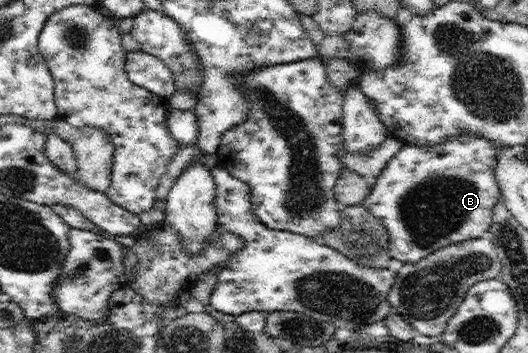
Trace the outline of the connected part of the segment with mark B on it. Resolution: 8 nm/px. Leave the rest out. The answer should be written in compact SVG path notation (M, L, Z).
M460 132L458 136L452 136L449 140L444 140L442 143L435 143L432 146L407 146L404 145L400 151L386 163L384 169L377 175L378 180L372 186L371 192L360 203L374 217L377 217L387 229L390 236L389 250L391 256L404 264L411 264L420 261L423 257L430 255L432 252L437 252L443 247L450 246L462 241L473 240L488 234L492 223L492 212L494 204L501 199L500 188L498 187L497 176L495 175L495 165L497 160L496 146L486 138L481 138L479 135L472 132Z

